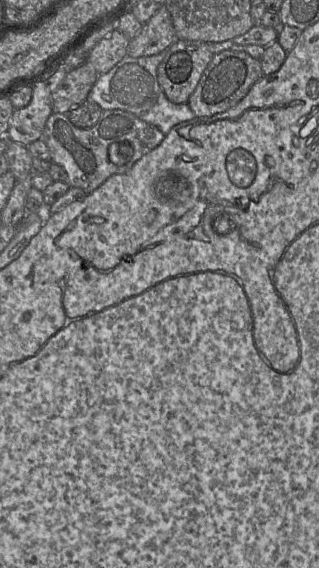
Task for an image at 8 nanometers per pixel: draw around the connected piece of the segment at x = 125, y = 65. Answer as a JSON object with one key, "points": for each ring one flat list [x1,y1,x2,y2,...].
{"points":[[166,50,139,58,126,55,110,71,98,76,87,100,96,102,103,110,120,109,130,112,167,135,175,125,189,121,196,115,187,103,173,103,163,92,157,79,157,68,165,55]]}

